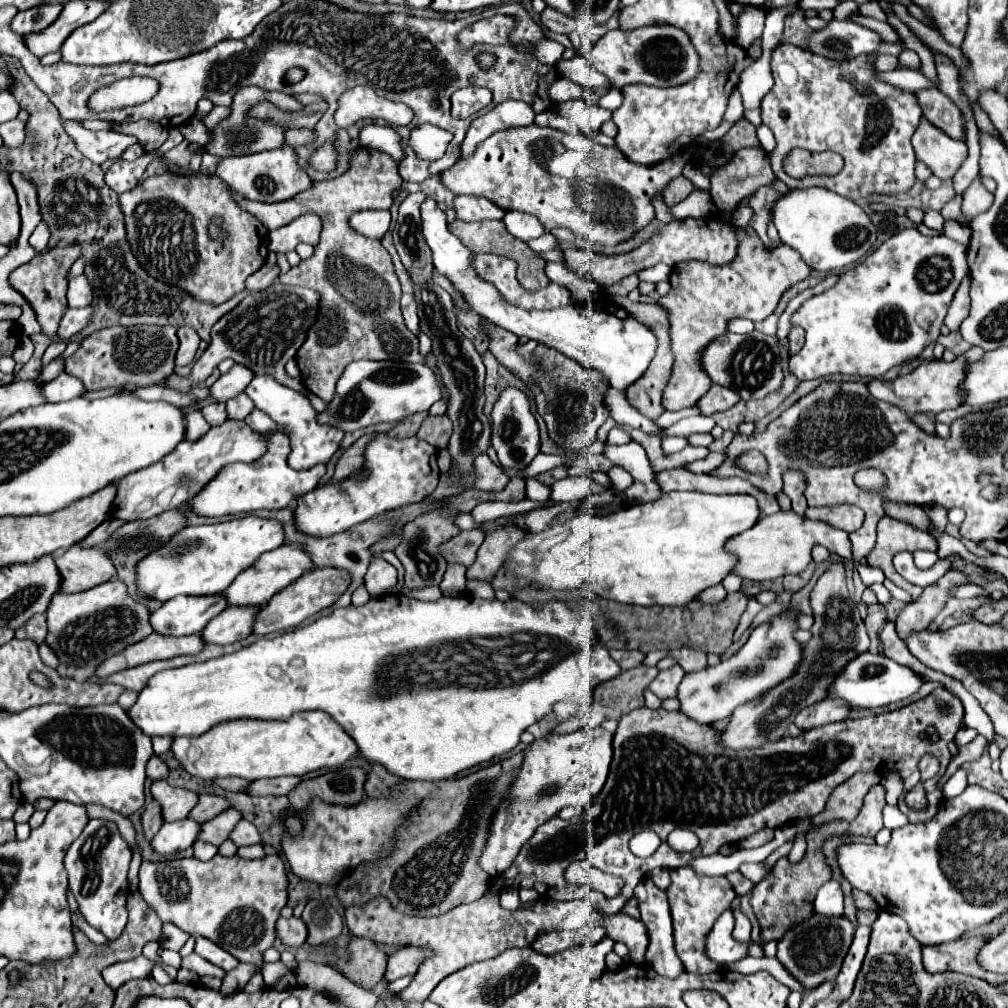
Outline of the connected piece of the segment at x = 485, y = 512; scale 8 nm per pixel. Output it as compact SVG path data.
M527 498L520 502L484 502L477 505L471 512L475 521L481 522L481 517L488 517L493 520L499 517L508 517L511 515L529 512L534 509L540 509L551 505L551 500L544 502L532 501Z

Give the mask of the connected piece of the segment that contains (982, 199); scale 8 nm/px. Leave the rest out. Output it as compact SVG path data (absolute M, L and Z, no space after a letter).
M976 178L976 182L972 182L966 190L964 190L964 202L962 202L962 214L966 218L966 224L972 222L972 218L976 218L976 214L986 212L994 202L994 194L988 192L980 180Z

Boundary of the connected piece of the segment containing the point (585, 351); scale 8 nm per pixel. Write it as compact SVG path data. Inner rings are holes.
M428 198L420 206L422 214L422 234L426 238L426 244L432 250L434 266L452 282L460 292L464 292L474 308L482 318L488 322L518 334L520 338L538 340L550 348L556 348L558 352L566 354L568 358L578 360L582 366L604 374L608 378L610 386L618 390L626 390L632 382L636 382L648 364L654 358L656 352L656 334L648 330L642 322L636 322L628 312L624 310L592 310L586 306L566 306L566 308L552 308L552 310L524 310L518 306L512 306L504 302L496 288L476 276L470 268L470 250L462 246L462 242L450 234L446 214L438 208L438 204Z

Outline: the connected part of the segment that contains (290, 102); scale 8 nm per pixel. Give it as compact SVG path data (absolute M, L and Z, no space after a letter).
M246 86L240 88L234 94L232 106L230 106L230 116L220 120L214 128L210 128L210 142L206 144L204 152L216 156L216 158L226 158L226 156L246 156L246 154L256 154L256 152L264 152L264 150L274 150L284 146L284 136L288 132L288 126L284 124L274 124L268 118L256 118L250 114L250 108L254 108L260 102L270 102L274 106L278 106L280 110L288 110L288 112L300 112L304 106L288 94L280 94L280 92L268 92L268 90L258 90L256 86Z

